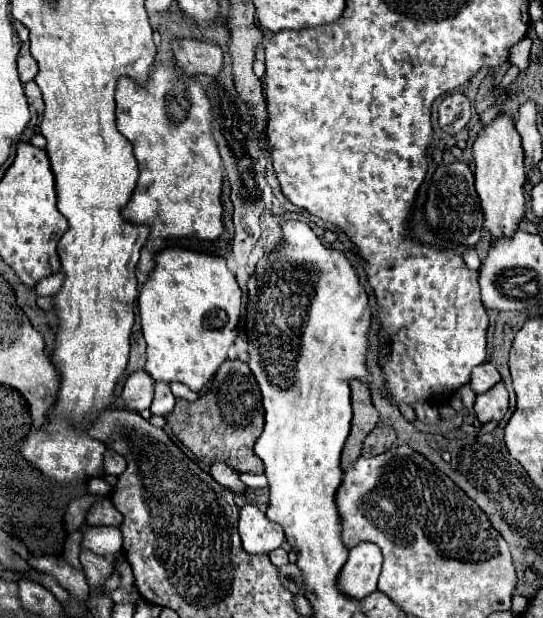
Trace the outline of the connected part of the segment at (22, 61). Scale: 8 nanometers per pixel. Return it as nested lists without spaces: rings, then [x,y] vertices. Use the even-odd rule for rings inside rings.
[[[24,42],[24,44],[22,44],[20,54],[18,54],[18,74],[20,74],[22,84],[26,84],[26,82],[34,80],[34,76],[38,74],[38,64],[36,64],[36,60],[30,56],[28,42]]]

